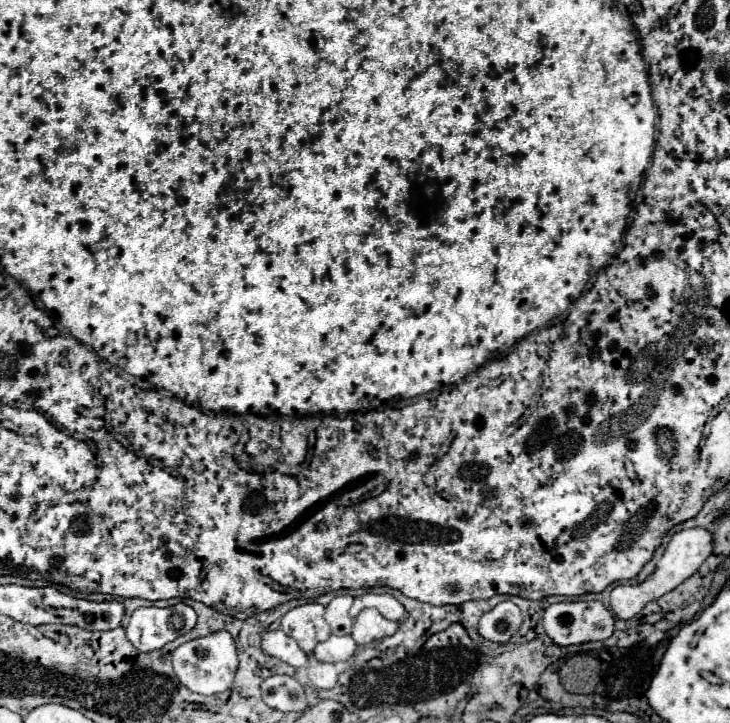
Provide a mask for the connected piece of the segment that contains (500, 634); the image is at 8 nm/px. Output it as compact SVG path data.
M502 601L480 617L480 635L494 643L508 643L520 629L522 613L512 601Z

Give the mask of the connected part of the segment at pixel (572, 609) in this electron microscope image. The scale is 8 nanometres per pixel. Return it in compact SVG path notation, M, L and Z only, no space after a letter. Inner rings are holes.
M600 601L554 603L544 610L543 627L556 645L576 645L588 641L604 641L614 633L614 616Z

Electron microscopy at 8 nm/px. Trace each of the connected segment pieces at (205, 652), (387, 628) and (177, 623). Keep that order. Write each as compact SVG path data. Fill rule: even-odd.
M216 631L206 637L186 641L184 645L180 645L174 651L172 665L174 665L174 671L180 679L180 683L194 693L214 695L214 693L228 691L234 681L234 675L238 671L238 653L236 653L234 637L228 631Z
M362 609L360 615L356 617L352 637L358 645L368 645L372 641L378 641L382 637L390 637L398 631L396 621L382 619L382 615L376 609Z
M178 603L166 609L152 605L140 607L132 613L130 623L126 627L126 635L138 651L148 653L162 649L166 643L188 633L194 625L196 611L186 603Z

